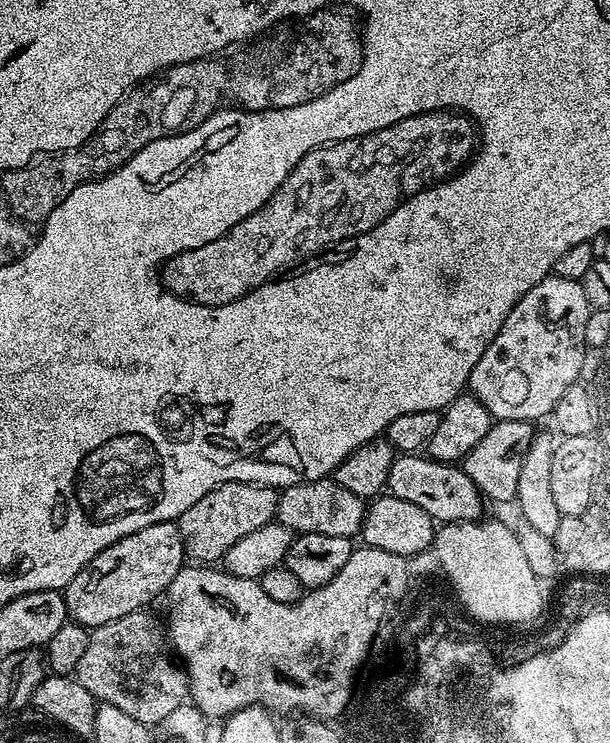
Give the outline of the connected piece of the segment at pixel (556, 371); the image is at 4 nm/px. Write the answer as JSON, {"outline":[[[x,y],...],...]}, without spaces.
{"outline":[[[550,274],[538,282],[538,286],[534,286],[513,306],[498,334],[486,346],[482,358],[478,358],[478,366],[474,366],[468,379],[471,395],[476,396],[496,420],[537,422],[543,416],[551,417],[558,398],[562,398],[562,394],[566,394],[566,390],[581,379],[589,311],[586,290],[581,281]]]}

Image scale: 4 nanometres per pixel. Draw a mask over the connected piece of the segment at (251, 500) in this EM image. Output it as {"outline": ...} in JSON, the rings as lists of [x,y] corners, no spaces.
{"outline":[[[220,484],[206,498],[198,498],[178,521],[185,557],[192,562],[223,561],[226,550],[238,538],[246,538],[246,534],[276,520],[277,495],[277,489],[258,484]]]}

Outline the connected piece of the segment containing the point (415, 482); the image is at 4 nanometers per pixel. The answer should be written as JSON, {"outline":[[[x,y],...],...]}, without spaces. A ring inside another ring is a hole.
{"outline":[[[424,454],[397,455],[394,466],[390,466],[387,491],[402,498],[402,502],[411,502],[426,510],[426,514],[430,514],[433,520],[445,525],[476,522],[485,515],[485,497],[481,496],[478,486],[474,486],[463,467],[444,464],[441,460],[433,460]]]}

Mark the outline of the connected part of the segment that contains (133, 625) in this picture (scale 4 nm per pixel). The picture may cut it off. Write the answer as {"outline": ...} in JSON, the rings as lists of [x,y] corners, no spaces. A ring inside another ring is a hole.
{"outline":[[[148,610],[122,614],[122,618],[114,618],[114,622],[106,622],[91,629],[88,633],[86,651],[82,653],[74,675],[77,682],[84,689],[90,690],[92,697],[100,704],[118,706],[118,710],[130,714],[130,718],[149,726],[163,725],[164,719],[173,710],[178,710],[178,706],[186,703],[190,696],[186,673],[170,655],[165,625],[161,621],[159,624]]]}

